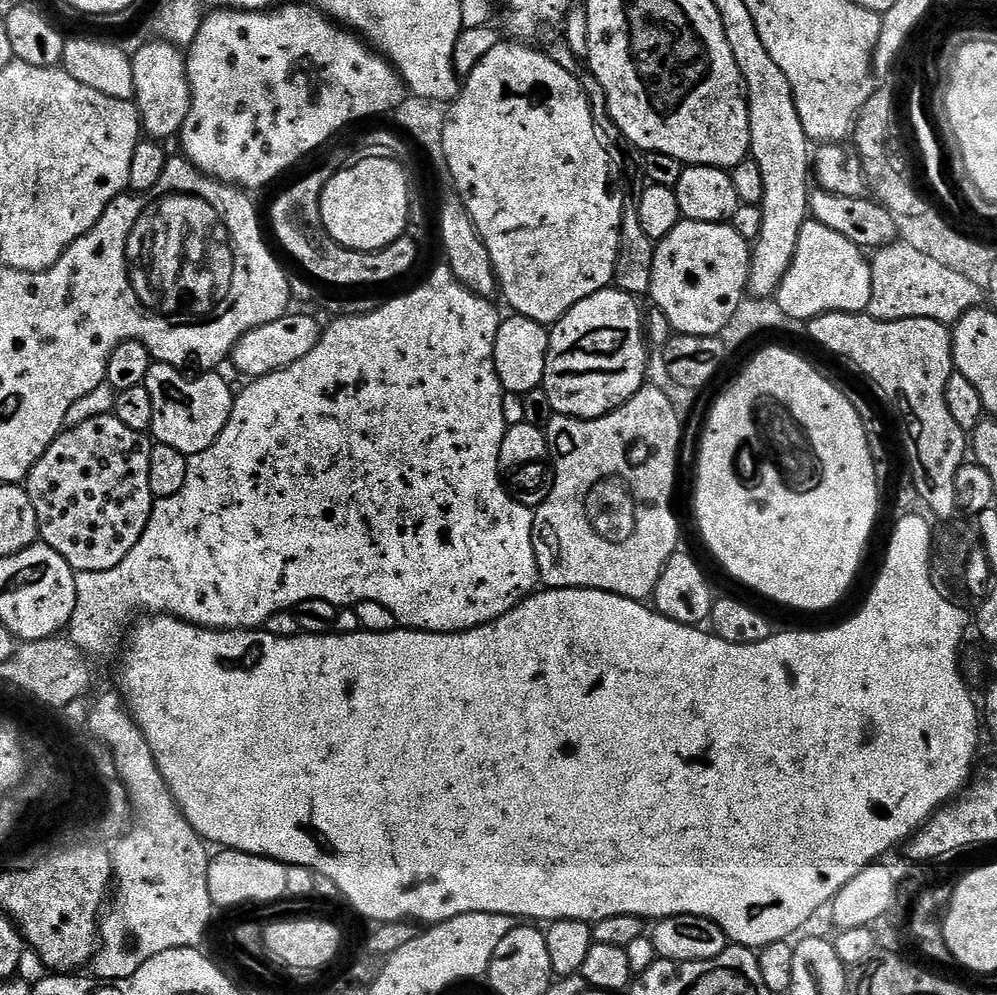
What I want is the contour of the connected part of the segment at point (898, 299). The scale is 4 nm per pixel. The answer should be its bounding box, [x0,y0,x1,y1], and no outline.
[867,242,981,326]

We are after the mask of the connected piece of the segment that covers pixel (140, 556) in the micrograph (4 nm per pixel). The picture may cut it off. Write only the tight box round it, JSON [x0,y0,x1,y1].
[66,266,540,657]

